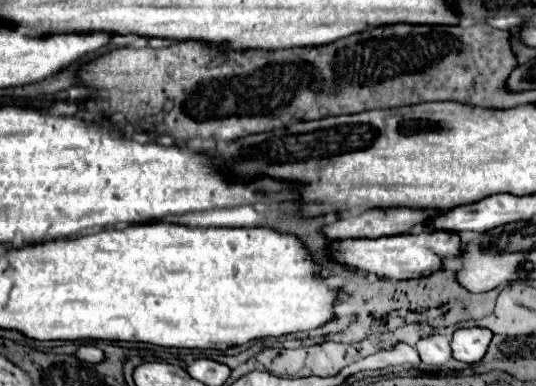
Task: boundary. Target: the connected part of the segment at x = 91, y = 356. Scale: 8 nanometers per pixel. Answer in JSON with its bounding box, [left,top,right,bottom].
[75,344,105,364]

